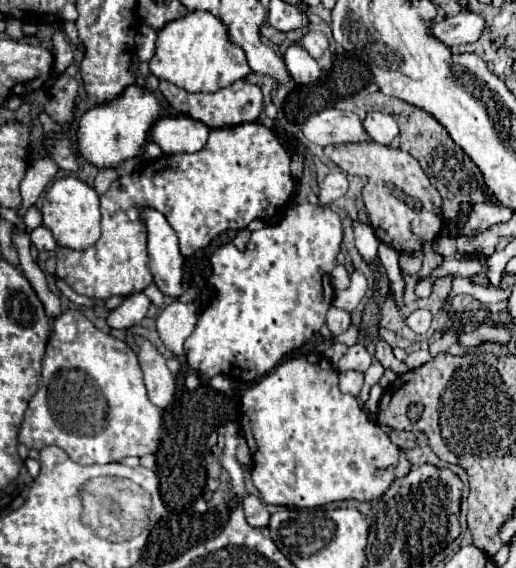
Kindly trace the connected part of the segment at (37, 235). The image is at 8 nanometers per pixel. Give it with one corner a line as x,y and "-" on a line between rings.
39,225
37,229
31,231
31,243
39,249
39,251
53,251
57,247
51,231
45,225

